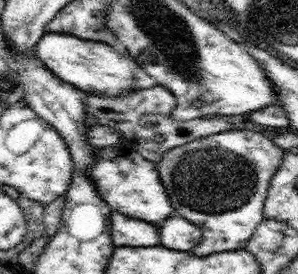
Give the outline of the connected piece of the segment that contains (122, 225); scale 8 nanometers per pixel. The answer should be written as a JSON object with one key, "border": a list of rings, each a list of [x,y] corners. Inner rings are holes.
{"border":[[[110,213],[111,237],[116,247],[149,247],[160,245],[159,228],[146,220]]]}

